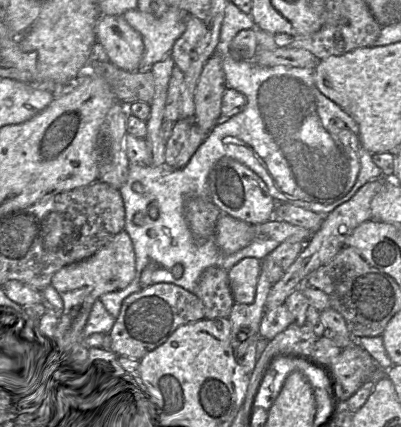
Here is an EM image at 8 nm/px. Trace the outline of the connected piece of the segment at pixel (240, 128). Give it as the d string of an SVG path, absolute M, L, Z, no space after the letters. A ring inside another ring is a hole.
M230 52L223 55L223 61L227 88L235 89L246 96L245 109L229 119L219 120L187 165L181 169L172 169L166 163L156 167L129 163L128 177L120 188L120 193L125 207L124 230L133 243L136 271L135 277L125 289L104 294L99 298L114 318L118 316L123 301L142 289L140 277L143 269L151 262L156 262L163 268L175 266L171 273L180 279L174 285L186 287L189 292L194 293L202 273L207 268L217 266L229 271L244 258L263 260L278 247L280 243L275 240L255 239L238 252L225 255L218 248L214 238L198 241L193 236L184 217L185 202L191 197L210 199L209 173L221 158L232 158L253 170L264 181L271 197L278 203L290 203L319 214L330 213L352 198L366 182L383 177L381 169L372 160L372 154L364 149L360 142L356 121L317 88L314 68L283 65L265 67L258 65L254 60L236 61ZM137 214L142 214L142 225L134 223Z

